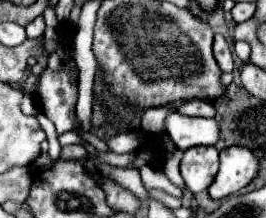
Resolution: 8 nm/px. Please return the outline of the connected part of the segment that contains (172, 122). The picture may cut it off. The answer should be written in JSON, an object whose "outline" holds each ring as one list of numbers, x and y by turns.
{"outline":[[178,112,168,114,164,120,164,132,180,150,192,146,212,146,218,140,218,124,212,118,190,118]]}

